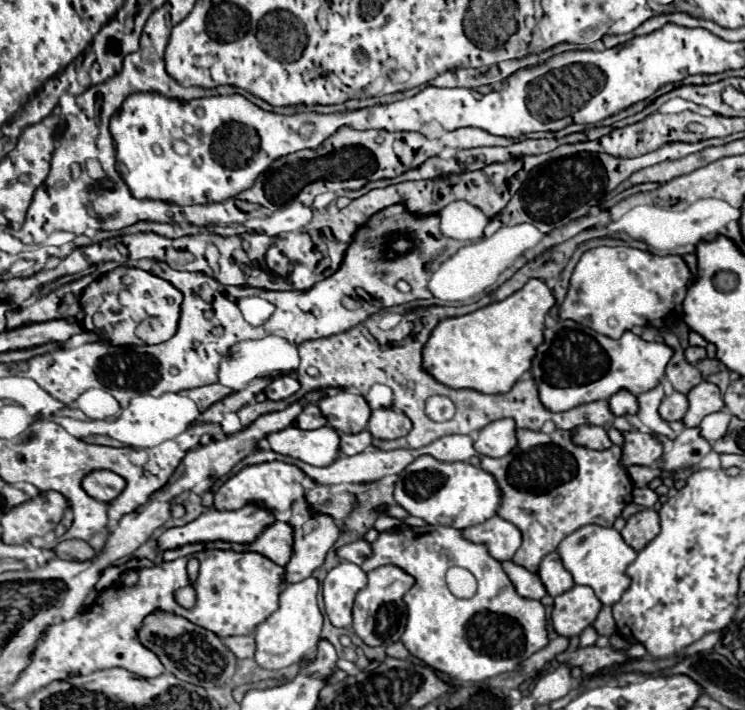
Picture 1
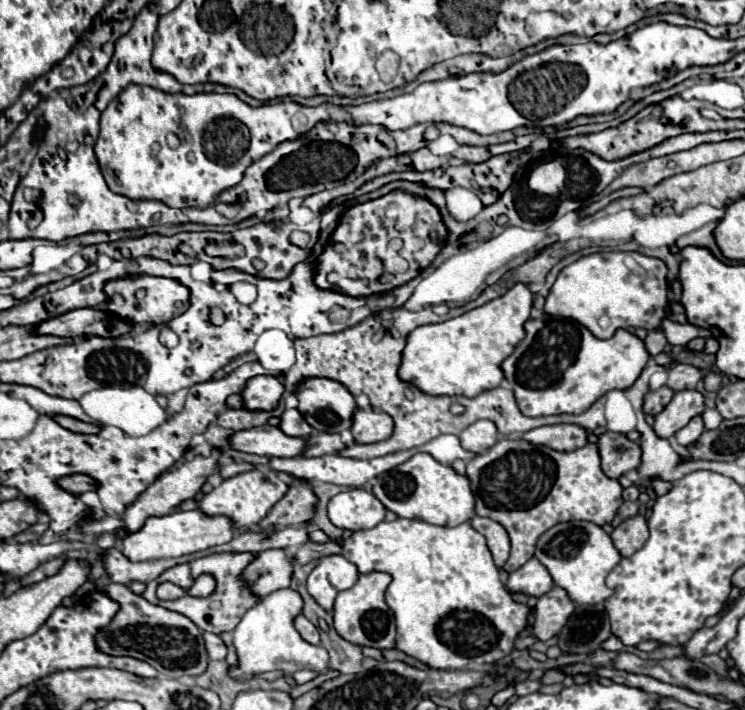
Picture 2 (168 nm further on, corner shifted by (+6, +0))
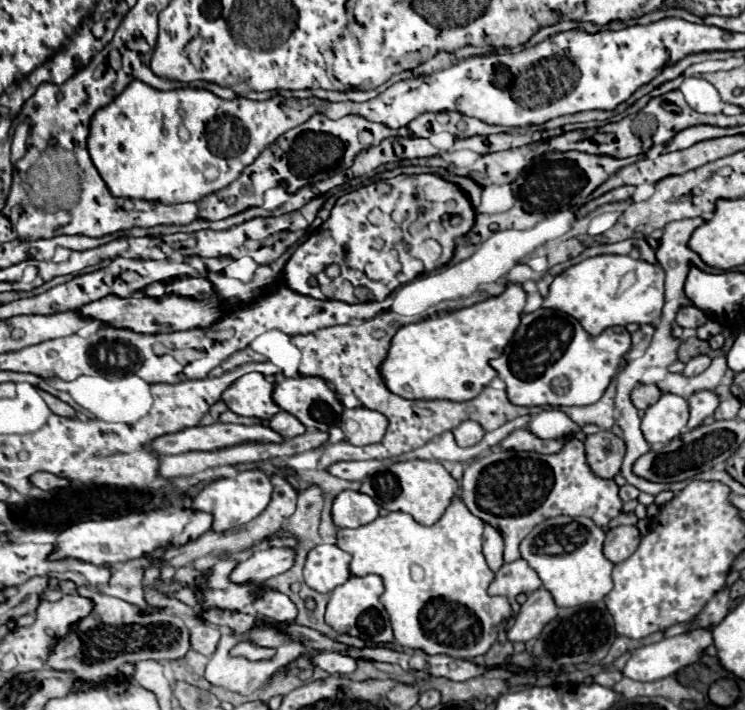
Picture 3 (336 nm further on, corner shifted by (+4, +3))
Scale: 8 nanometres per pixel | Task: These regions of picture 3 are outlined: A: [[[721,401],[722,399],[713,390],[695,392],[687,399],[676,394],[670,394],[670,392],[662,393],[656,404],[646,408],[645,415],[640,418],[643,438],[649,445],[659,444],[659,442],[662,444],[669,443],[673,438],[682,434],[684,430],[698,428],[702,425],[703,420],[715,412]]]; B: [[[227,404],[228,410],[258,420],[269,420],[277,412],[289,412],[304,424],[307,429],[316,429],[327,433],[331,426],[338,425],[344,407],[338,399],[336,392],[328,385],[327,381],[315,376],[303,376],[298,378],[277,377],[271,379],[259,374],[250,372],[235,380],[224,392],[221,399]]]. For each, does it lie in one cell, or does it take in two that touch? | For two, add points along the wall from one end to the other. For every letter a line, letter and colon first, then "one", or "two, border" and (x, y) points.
A: two, border (687, 399), (689, 414), (685, 425), (687, 428)
B: two, border (273, 379), (271, 397), (280, 410)

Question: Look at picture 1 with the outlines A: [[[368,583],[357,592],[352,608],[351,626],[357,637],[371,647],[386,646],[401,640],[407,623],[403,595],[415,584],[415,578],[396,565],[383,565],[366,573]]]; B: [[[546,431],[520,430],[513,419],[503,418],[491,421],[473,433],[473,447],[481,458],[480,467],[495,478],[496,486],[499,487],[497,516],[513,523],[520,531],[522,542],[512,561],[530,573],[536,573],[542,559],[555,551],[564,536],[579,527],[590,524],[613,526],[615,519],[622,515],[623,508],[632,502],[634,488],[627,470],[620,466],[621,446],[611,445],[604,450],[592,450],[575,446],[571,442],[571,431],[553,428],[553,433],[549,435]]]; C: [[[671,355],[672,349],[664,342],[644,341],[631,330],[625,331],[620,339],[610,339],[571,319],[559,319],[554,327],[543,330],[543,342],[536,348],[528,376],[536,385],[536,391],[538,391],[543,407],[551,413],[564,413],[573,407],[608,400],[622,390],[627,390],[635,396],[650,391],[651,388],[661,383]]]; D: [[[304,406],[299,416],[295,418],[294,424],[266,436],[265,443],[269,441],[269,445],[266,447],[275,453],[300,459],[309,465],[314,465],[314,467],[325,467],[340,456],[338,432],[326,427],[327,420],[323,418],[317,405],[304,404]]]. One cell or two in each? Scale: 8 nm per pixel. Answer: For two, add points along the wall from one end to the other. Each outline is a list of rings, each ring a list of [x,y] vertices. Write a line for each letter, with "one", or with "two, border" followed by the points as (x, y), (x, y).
A: one
B: two, border (516, 428), (514, 430), (515, 443), (509, 452), (499, 457), (480, 456)
C: one
D: two, border (294, 424), (305, 430), (321, 426), (325, 427)

